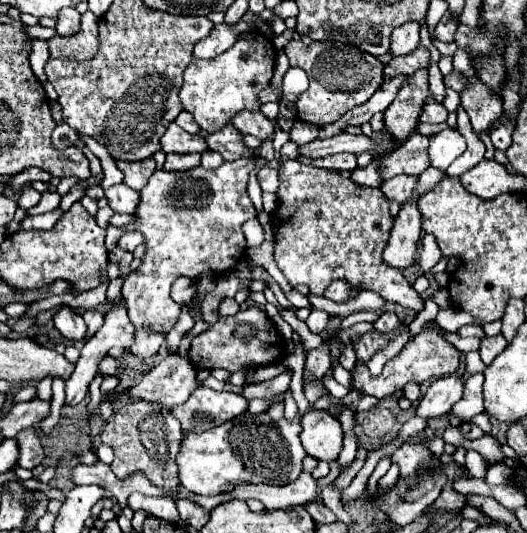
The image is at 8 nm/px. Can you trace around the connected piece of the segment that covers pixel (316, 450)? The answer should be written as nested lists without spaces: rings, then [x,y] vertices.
[[[309,409],[301,417],[301,433],[299,433],[303,449],[319,459],[319,461],[331,461],[337,459],[341,451],[341,439],[343,431],[335,417],[331,417],[329,411]]]

